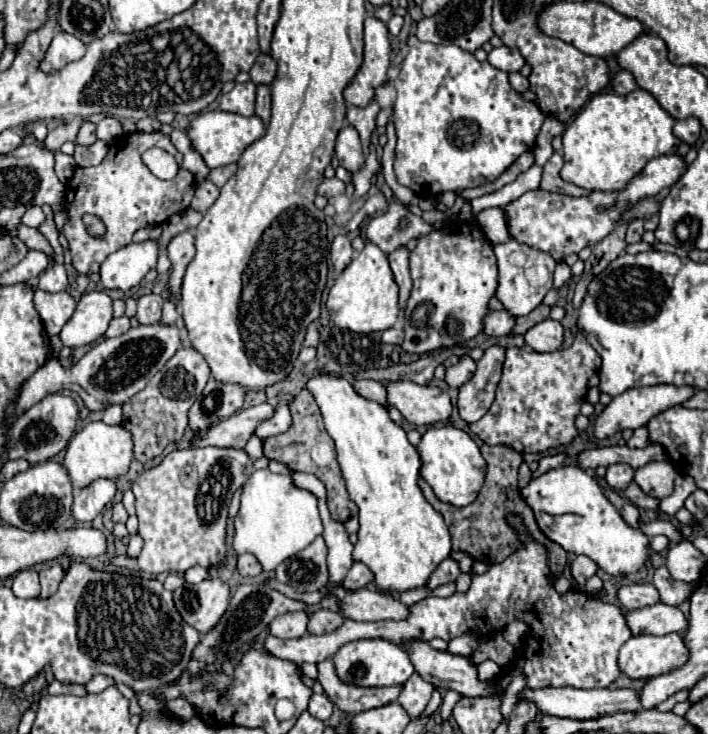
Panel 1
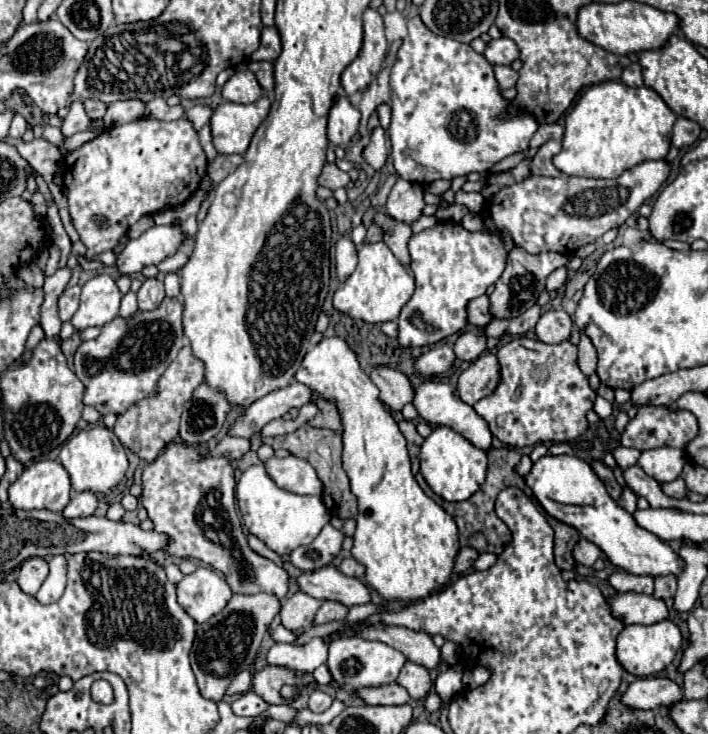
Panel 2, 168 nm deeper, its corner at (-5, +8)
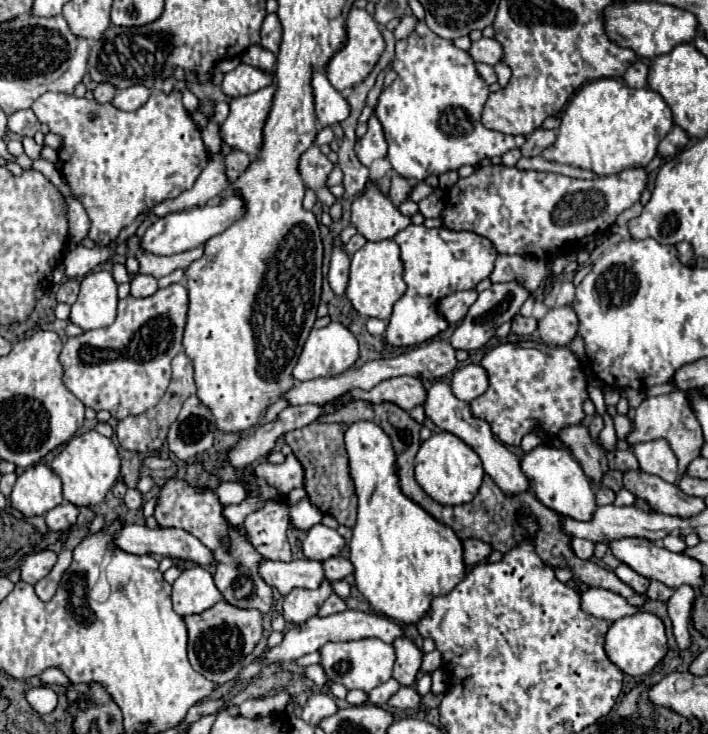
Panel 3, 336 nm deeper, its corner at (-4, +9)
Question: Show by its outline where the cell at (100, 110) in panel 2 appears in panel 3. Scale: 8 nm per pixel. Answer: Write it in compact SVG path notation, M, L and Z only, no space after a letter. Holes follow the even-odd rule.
M98 83L96 89L94 89L94 99L98 103L108 103L108 101L114 99L116 93L118 93L118 89L114 85L110 85L110 83Z

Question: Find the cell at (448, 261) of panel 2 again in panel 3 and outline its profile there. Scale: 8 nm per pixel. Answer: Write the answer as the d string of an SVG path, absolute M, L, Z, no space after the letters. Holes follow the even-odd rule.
M408 225L394 235L394 241L400 247L408 291L394 305L384 337L392 347L410 347L436 337L448 327L446 319L436 309L436 301L454 291L474 289L482 279L490 277L498 255L488 239L468 231L448 231L446 227L426 229L424 225Z

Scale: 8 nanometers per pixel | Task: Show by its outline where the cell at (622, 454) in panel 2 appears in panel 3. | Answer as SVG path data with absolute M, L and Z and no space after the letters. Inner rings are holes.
M608 471L602 477L602 485L610 487L612 491L620 491L622 489L622 473L620 471Z

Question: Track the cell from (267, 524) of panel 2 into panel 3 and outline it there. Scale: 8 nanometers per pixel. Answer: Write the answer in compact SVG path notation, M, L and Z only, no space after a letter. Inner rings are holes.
M304 497L298 505L290 505L290 521L294 523L294 527L308 531L310 527L314 527L316 523L320 523L322 513L318 511L316 505L310 503L308 497Z

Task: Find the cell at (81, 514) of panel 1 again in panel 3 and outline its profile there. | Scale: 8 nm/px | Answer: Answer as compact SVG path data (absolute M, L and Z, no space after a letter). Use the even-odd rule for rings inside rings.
M64 501L58 507L54 507L52 511L48 511L44 519L46 519L46 525L50 531L66 531L76 523L76 517L78 517L78 507Z

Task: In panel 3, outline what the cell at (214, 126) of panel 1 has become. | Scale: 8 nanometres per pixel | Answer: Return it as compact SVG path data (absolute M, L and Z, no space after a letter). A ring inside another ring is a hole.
M268 85L244 97L230 99L230 115L220 125L222 139L252 157L262 149L262 129L272 107L276 85Z

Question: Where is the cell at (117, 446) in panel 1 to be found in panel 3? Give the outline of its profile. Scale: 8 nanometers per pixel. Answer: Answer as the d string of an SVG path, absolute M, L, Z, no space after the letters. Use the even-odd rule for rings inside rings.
M86 431L82 435L72 437L64 445L64 449L50 463L50 469L62 479L64 499L68 503L76 507L92 507L92 505L98 505L116 483L120 475L120 457L114 443L108 437L96 431Z

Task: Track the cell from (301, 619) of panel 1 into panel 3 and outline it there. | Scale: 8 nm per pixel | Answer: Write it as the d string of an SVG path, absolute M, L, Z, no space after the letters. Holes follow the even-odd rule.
M324 579L324 585L318 589L292 589L284 599L284 619L294 625L306 623L318 613L320 605L330 597L330 593L332 583L328 579Z

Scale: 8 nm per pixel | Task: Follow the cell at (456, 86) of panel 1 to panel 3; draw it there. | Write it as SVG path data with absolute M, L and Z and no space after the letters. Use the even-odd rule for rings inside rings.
M420 21L414 29L414 35L396 41L394 71L398 73L398 77L380 93L374 113L384 129L388 143L388 161L392 163L392 169L402 177L422 181L428 175L442 175L462 165L478 165L486 157L500 157L510 149L522 147L524 137L496 135L496 131L482 125L480 115L482 105L488 99L488 85L480 79L480 75L476 75L476 67L472 59L468 59L468 53L454 47L452 41L436 37L426 23Z

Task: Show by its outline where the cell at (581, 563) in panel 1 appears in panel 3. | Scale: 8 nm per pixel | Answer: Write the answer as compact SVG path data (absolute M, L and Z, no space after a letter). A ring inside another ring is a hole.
M572 537L572 549L574 553L580 557L580 559L590 559L592 553L594 553L594 543L588 541L588 539L578 539L578 537Z

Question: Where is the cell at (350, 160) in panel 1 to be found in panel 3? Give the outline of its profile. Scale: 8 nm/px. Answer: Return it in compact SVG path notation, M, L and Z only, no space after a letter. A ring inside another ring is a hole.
M314 71L310 85L312 85L312 95L314 95L316 119L320 127L324 125L332 127L336 123L342 123L348 117L350 107L342 99L342 95L328 83L324 71Z

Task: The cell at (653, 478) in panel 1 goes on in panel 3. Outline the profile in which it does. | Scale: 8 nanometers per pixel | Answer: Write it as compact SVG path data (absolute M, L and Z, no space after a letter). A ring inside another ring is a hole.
M654 439L646 443L638 443L632 447L632 453L636 455L640 469L662 477L666 483L678 481L678 467L676 467L676 455L670 449L666 439Z

